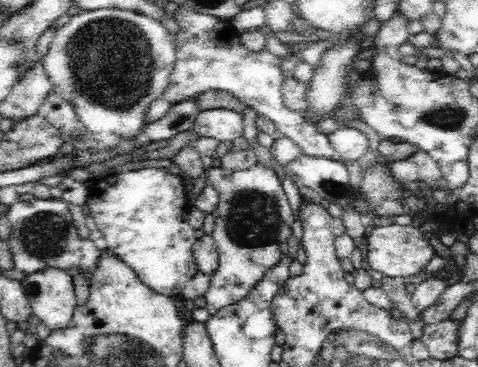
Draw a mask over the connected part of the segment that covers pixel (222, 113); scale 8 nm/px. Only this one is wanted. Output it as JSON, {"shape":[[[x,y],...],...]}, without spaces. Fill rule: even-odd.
{"shape":[[[226,108],[203,110],[198,112],[192,129],[200,137],[232,142],[243,134],[243,115]]]}

